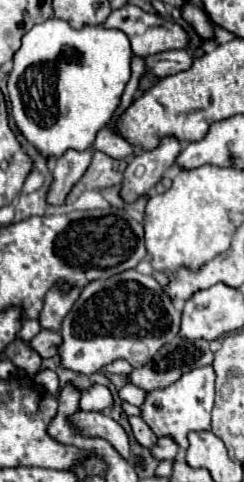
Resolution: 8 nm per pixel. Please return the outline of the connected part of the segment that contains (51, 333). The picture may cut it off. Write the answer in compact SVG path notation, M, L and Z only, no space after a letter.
M43 328L33 340L31 340L31 346L35 346L35 350L39 350L39 354L43 358L51 358L57 354L59 350L59 344L61 344L61 334L55 332L55 330L47 330Z

